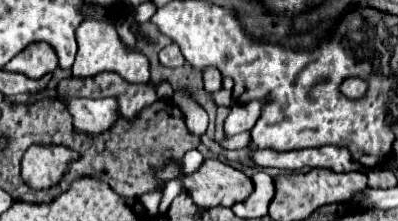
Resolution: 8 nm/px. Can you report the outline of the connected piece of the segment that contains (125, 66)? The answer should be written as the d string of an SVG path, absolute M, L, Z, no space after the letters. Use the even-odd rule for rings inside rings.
M88 19L76 29L76 41L78 41L78 55L76 55L76 61L72 67L72 77L86 79L86 77L94 77L102 71L114 71L128 83L146 83L150 79L149 60L142 58L142 53L137 49L126 49L112 23Z

